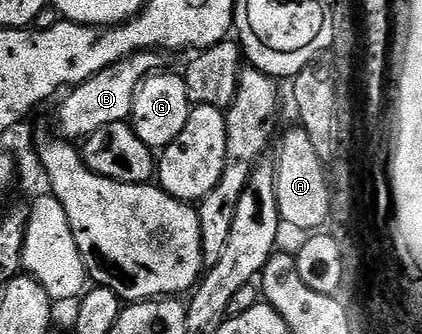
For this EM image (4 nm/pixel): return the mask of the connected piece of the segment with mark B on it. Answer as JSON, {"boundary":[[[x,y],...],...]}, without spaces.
{"boundary":[[[156,50],[135,52],[114,62],[114,66],[106,66],[106,70],[94,74],[86,82],[75,85],[65,95],[69,96],[61,102],[60,113],[56,116],[60,123],[59,135],[76,142],[102,130],[102,126],[127,121],[132,115],[132,99],[136,97],[136,89],[145,78],[161,71],[160,56],[161,53]]]}

